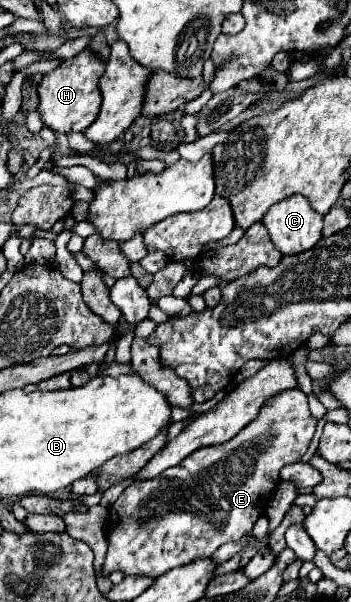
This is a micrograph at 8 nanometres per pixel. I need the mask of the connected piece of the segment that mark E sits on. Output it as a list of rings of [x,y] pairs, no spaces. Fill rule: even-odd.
[[[300,388],[284,390],[282,394],[278,394],[278,398],[266,402],[266,406],[260,410],[260,416],[246,428],[242,428],[240,434],[236,434],[228,442],[200,448],[192,452],[188,458],[184,458],[178,466],[172,466],[170,470],[164,470],[154,478],[134,482],[132,486],[128,486],[120,494],[120,498],[108,508],[108,552],[100,574],[110,576],[112,572],[120,570],[126,576],[140,574],[158,578],[160,574],[172,568],[186,566],[202,558],[210,558],[226,542],[246,540],[244,548],[258,544],[258,538],[254,538],[250,532],[256,520],[266,512],[268,496],[280,482],[280,468],[302,460],[310,446],[314,430],[316,420],[312,418],[308,408],[308,394]]]

